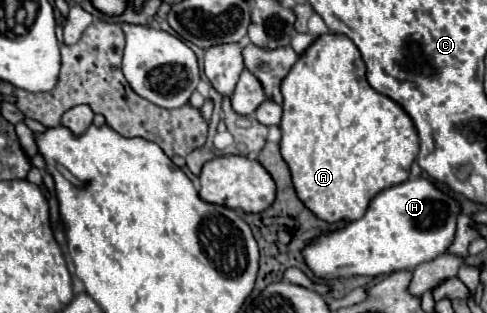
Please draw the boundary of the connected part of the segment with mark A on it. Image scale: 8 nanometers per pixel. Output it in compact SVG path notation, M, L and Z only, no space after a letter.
M320 35L282 81L282 95L284 117L280 123L280 155L292 173L298 199L318 219L326 223L356 221L366 213L374 195L410 177L410 165L418 155L418 133L414 123L398 103L376 93L368 85L360 51L348 37Z

